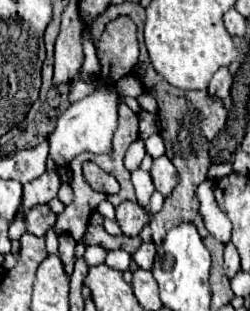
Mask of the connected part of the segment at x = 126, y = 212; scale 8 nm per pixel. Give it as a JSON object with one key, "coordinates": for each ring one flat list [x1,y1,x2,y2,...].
{"coordinates":[[126,199,116,207,116,221,120,223,124,235,134,237,148,225,150,215,138,201,128,201]]}

